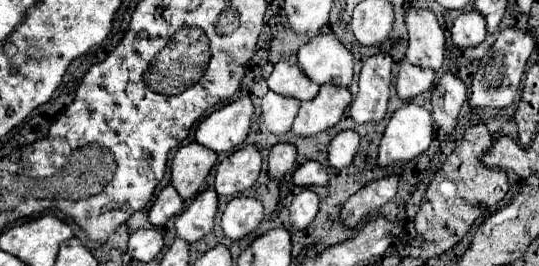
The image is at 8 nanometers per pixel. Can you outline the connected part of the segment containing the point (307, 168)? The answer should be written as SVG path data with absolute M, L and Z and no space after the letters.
M307 161L295 169L293 183L299 187L325 185L327 183L327 171L323 169L323 165L319 161Z

